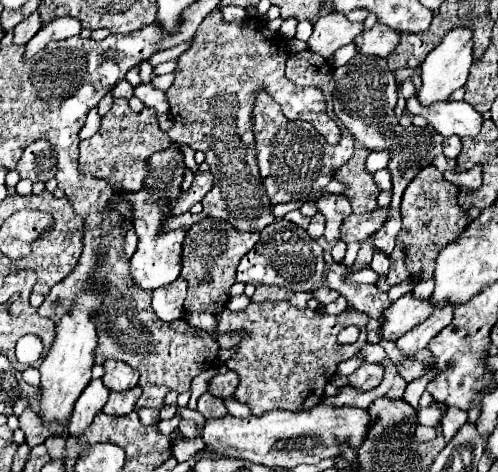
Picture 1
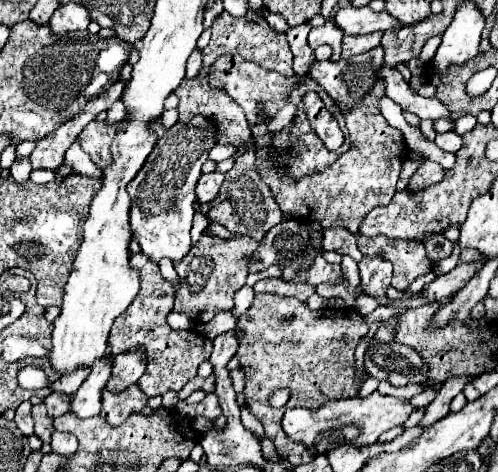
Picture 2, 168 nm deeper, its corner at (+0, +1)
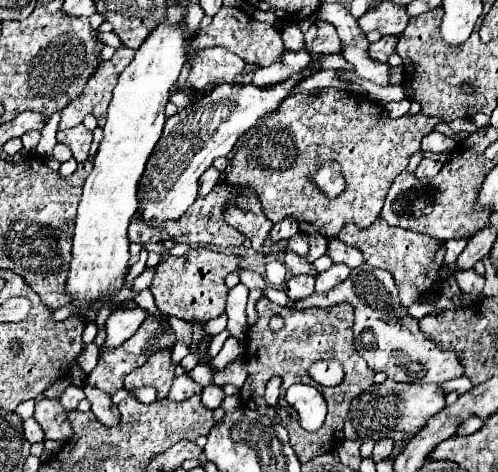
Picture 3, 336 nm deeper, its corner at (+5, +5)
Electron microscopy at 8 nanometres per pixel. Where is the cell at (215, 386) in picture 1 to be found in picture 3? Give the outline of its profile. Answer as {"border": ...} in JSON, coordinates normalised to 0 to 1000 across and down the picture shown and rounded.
{"border":[[[363,794],[363,799],[351,803],[351,811],[347,811],[347,820],[343,820],[335,841],[347,845],[347,850],[367,850],[367,845],[380,845],[388,837],[400,837],[404,824],[408,820],[396,816],[380,794]]]}

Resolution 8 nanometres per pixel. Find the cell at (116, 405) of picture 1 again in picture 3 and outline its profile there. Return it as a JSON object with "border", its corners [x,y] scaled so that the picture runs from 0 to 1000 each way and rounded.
{"border":[[[171,816],[167,820],[171,828],[171,841],[179,845],[183,854],[183,871],[187,879],[215,905],[231,905],[231,896],[239,896],[239,871],[235,871],[235,858],[223,850],[223,837],[207,833],[203,824],[191,824],[183,816]]]}

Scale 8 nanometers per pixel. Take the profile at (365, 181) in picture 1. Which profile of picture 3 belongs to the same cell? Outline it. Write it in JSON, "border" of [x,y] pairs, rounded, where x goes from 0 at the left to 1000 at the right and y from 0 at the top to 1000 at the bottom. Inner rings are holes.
{"border":[[[661,184],[649,189],[641,206],[596,197],[576,206],[564,218],[564,227],[532,256],[532,265],[520,269],[516,282],[480,311],[480,320],[468,333],[468,354],[456,371],[456,388],[496,392],[512,400],[532,456],[548,472],[572,460],[588,460],[600,468],[604,494],[641,489],[649,502],[661,506],[681,498],[685,485],[701,472],[717,481],[741,481],[757,464],[789,379],[817,354],[821,333],[845,316],[845,294],[869,278],[873,261],[882,261],[882,252],[861,252],[849,239],[837,244],[817,239],[801,252],[789,252],[765,222],[749,218],[725,197],[705,197],[689,189]],[[657,341],[677,341],[685,350],[685,371],[693,375],[693,405],[673,422],[661,422],[624,383],[624,371]]]}

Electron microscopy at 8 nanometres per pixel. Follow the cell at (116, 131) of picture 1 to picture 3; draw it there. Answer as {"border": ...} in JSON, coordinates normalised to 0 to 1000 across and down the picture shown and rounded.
{"border":[[[167,265],[131,273],[114,282],[114,299],[131,303],[135,311],[143,311],[147,333],[155,337],[155,345],[167,345],[179,337],[179,320],[183,320],[183,299],[187,299],[187,282],[179,273],[171,273]]]}

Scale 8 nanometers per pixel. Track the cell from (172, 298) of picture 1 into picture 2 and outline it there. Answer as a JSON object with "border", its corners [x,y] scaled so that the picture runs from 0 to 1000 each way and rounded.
{"border":[[[325,549],[325,553],[317,557],[317,566],[321,566],[325,587],[329,587],[329,591],[337,591],[337,595],[345,595],[345,600],[349,600],[349,608],[357,612],[357,583],[353,583],[353,574],[349,574],[349,561],[345,561],[337,549]]]}

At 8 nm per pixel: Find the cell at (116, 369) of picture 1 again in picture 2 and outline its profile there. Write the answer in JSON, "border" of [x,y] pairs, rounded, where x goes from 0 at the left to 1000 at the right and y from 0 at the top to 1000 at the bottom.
{"border":[[[265,739],[233,752],[225,799],[213,811],[213,824],[225,833],[241,833],[253,820],[269,816],[293,786],[293,752],[289,739]]]}

